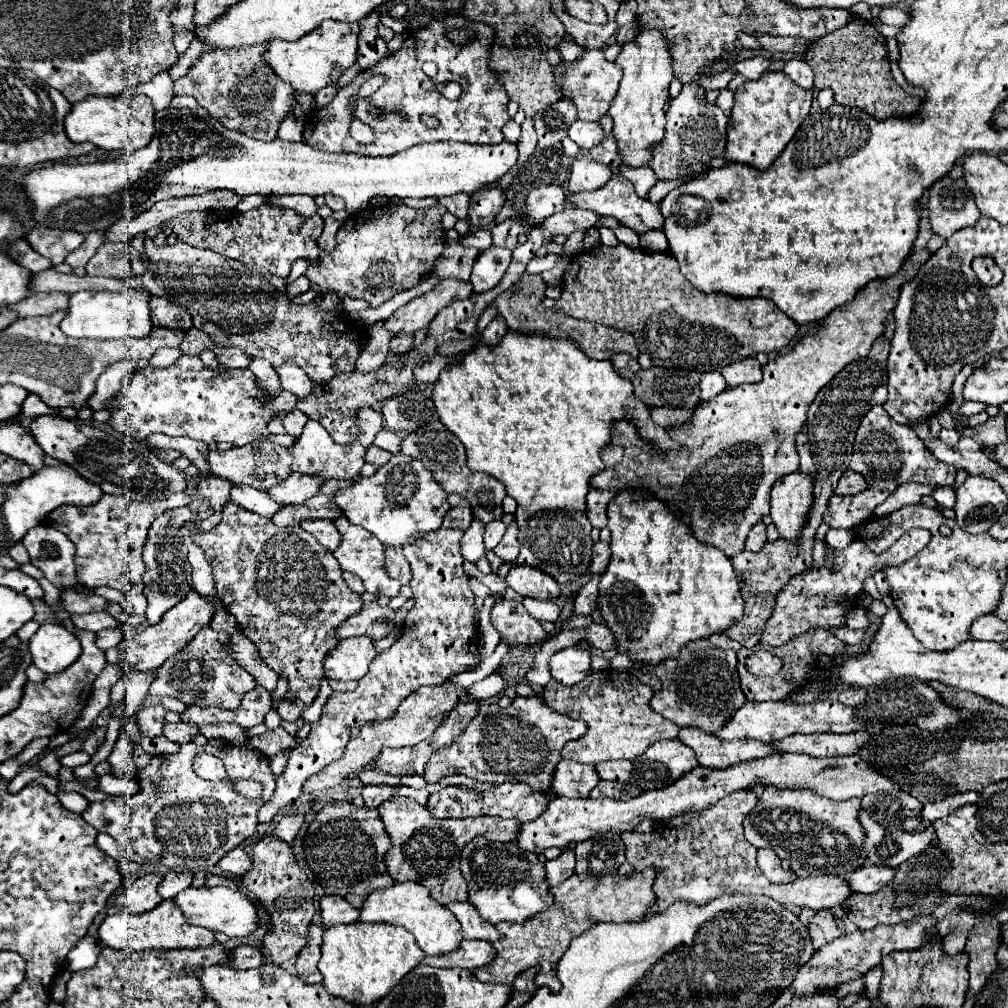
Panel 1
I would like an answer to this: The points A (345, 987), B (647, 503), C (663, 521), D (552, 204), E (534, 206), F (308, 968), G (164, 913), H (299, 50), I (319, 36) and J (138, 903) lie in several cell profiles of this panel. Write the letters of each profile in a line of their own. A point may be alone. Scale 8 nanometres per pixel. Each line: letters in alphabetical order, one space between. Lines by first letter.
A
B C
D E
F
G
H I
J

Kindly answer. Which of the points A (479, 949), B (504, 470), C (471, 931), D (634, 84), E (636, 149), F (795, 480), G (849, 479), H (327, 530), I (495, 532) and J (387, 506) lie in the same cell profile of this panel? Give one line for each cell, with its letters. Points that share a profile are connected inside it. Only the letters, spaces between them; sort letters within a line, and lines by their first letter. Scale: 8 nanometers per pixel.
A
B
C
D E
F
G
H
I
J

